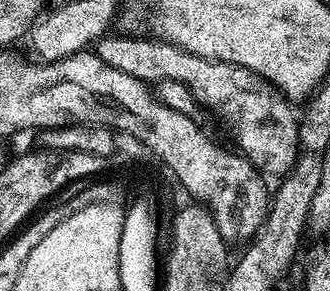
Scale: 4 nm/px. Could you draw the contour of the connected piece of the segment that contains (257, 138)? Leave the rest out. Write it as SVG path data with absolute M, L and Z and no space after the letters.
M135 33L127 34L131 35L104 35L94 44L93 52L105 65L113 65L113 69L121 69L121 73L129 73L129 77L137 77L142 83L156 85L163 79L181 82L191 91L196 104L204 103L217 118L231 126L234 146L257 170L267 177L287 175L300 153L300 116L297 111L295 115L291 108L294 106L279 88L244 67L202 59L157 37L138 39Z

